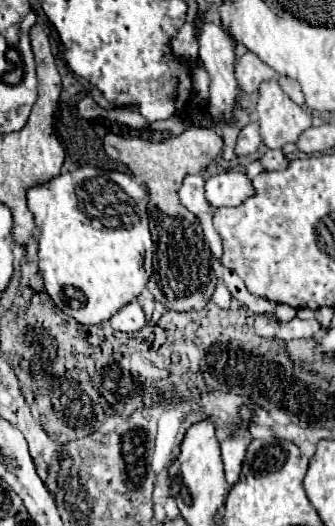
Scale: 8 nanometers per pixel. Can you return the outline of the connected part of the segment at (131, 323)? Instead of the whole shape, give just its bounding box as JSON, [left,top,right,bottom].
[109,301,147,333]

